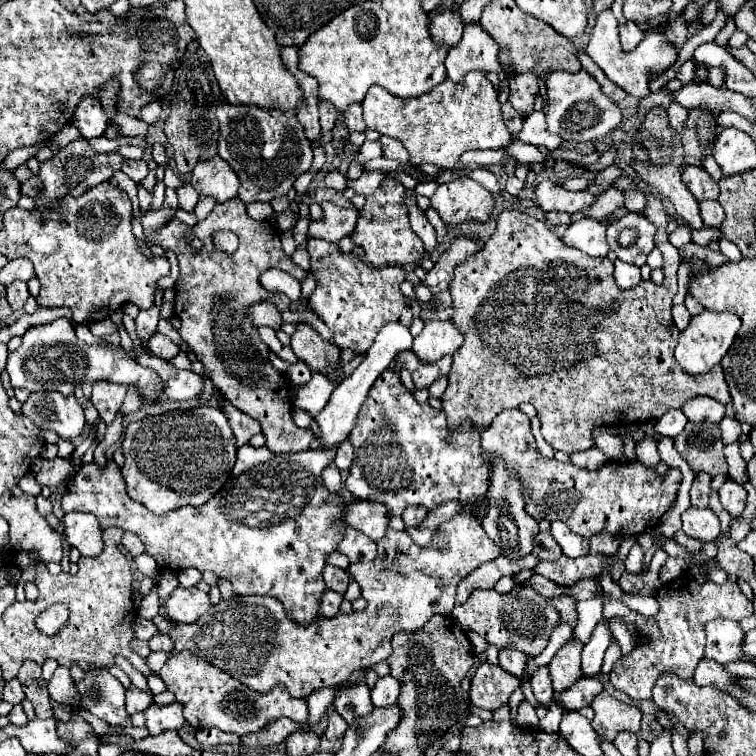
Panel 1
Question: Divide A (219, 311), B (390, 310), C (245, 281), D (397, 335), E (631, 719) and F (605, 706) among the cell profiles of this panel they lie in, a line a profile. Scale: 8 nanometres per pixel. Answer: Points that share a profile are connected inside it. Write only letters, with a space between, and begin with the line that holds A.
A C
B
D
E F

